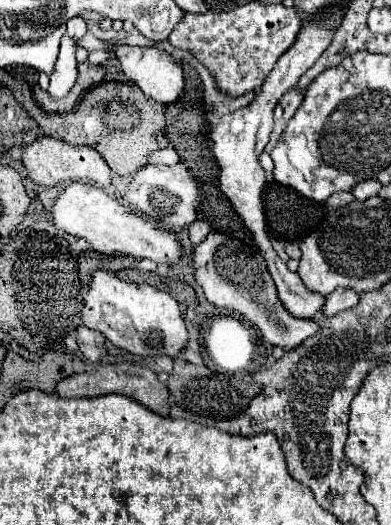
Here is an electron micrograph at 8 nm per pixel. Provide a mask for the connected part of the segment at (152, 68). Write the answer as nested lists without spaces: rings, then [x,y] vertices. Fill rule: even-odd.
[[[119,45],[119,47],[111,47],[111,53],[119,59],[123,73],[127,75],[127,79],[135,85],[141,87],[141,91],[159,101],[159,103],[173,103],[181,91],[183,91],[183,71],[181,65],[173,61],[173,57],[169,57],[167,53],[151,47],[151,49],[141,49],[141,47],[129,47],[129,45]]]

